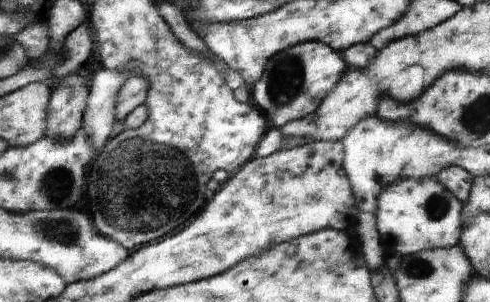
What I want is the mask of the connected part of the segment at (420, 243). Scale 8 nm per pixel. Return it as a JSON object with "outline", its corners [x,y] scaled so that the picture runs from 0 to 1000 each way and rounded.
{"outline":[[[890,586],[810,593],[769,652],[769,765],[782,805],[798,798],[802,825],[818,848],[876,825],[922,821],[939,805],[945,685],[945,672]]]}

